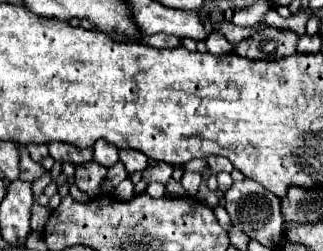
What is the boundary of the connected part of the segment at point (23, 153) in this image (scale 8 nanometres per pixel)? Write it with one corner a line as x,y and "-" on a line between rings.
19,146
19,180
33,182
45,174
45,168
39,162
33,162
27,148

